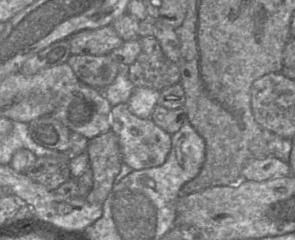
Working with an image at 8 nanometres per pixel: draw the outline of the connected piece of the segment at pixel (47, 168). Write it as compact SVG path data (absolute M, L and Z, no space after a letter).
M70 153L64 154L63 157L39 157L24 174L49 191L55 191L71 178L70 157Z

